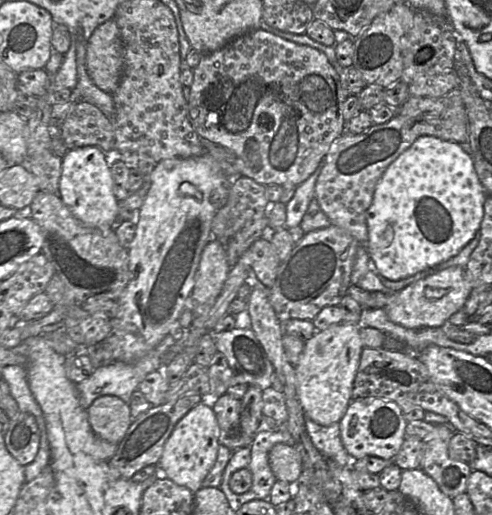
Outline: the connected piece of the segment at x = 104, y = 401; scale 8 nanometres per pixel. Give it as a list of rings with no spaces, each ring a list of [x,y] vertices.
[[[113,395],[96,399],[87,413],[94,435],[113,444],[123,440],[133,421],[129,404]]]

